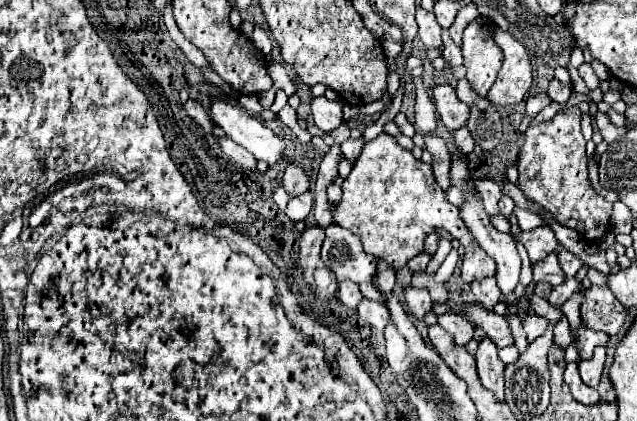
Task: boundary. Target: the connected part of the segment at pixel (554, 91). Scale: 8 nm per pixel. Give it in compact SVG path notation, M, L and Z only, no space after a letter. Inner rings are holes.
M552 79L550 85L548 85L548 95L552 101L556 103L564 103L572 93L572 87L570 85L562 85L558 79Z

